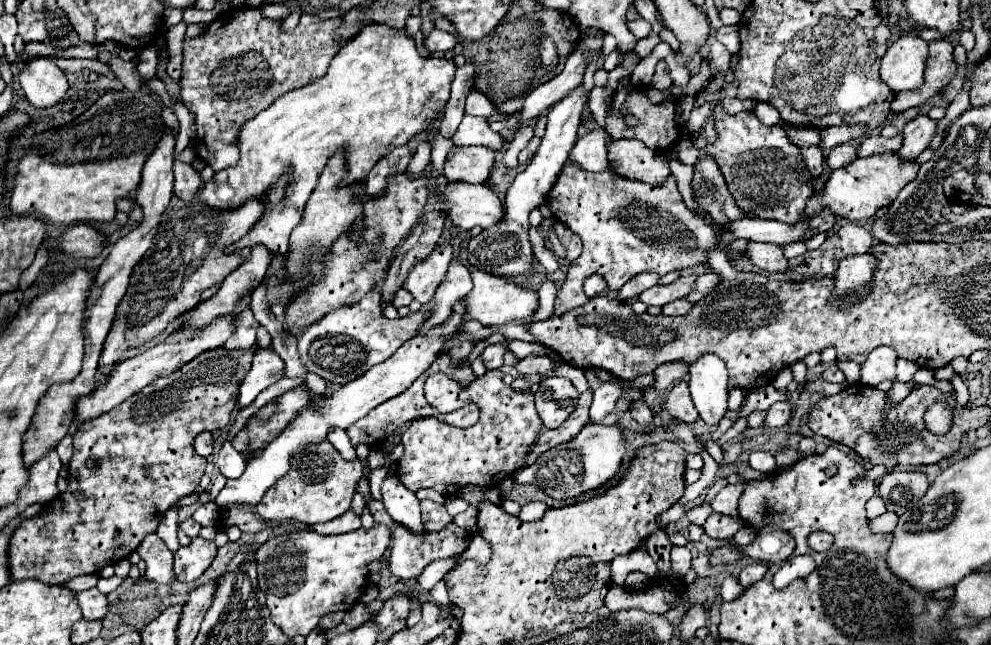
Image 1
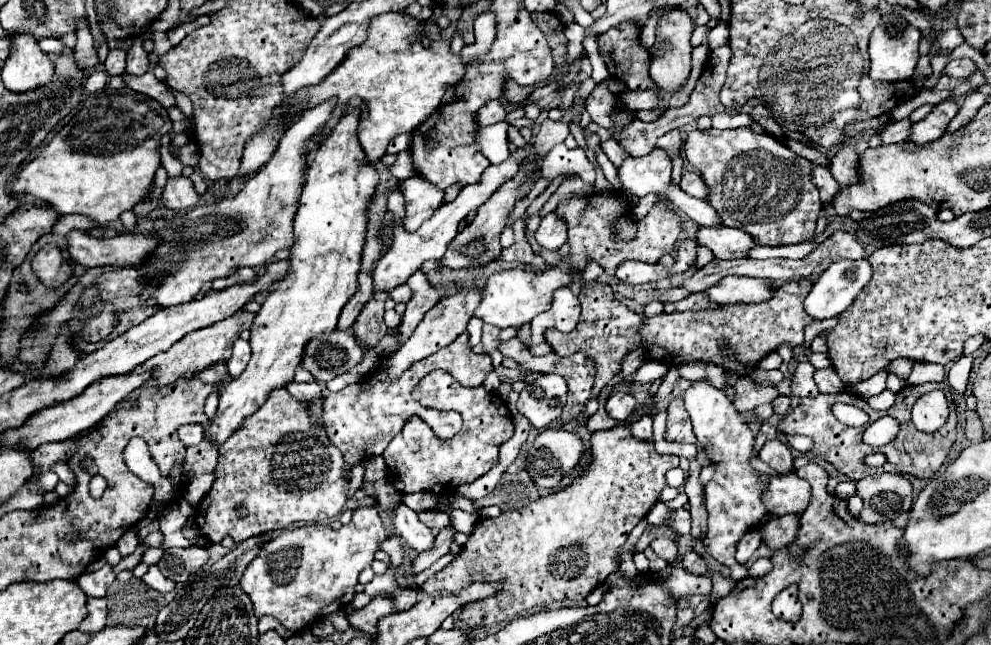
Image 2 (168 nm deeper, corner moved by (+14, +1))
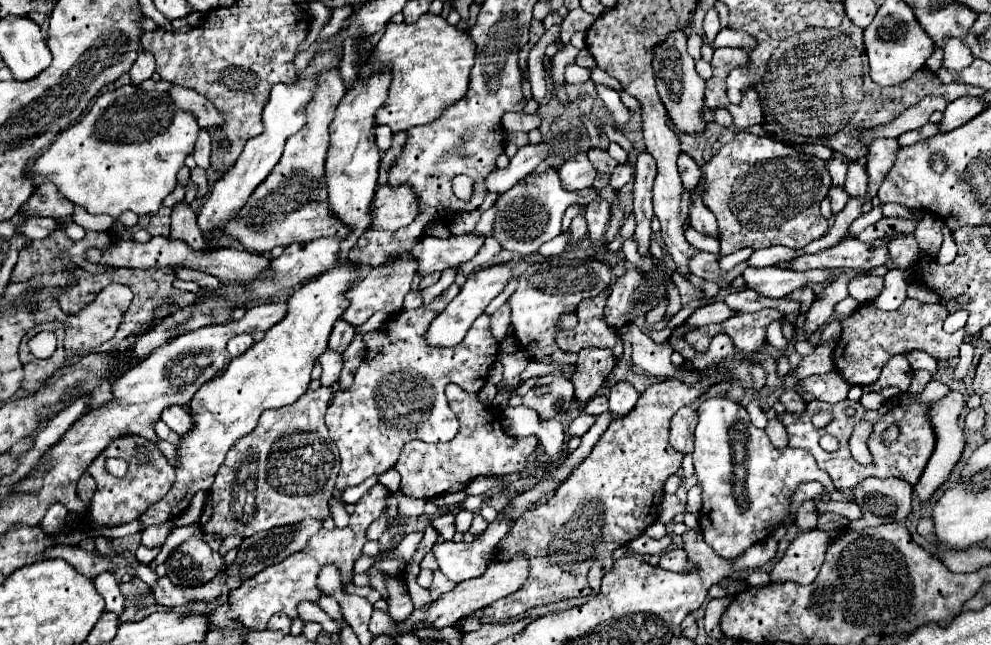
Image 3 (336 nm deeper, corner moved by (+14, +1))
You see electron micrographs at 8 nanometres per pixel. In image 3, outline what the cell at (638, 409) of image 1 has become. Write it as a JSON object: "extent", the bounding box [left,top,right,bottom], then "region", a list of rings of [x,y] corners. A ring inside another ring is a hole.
{"extent":[608,381,638,417],"region":[[[620,381],[610,389],[608,399],[610,399],[610,411],[614,415],[622,417],[622,415],[628,415],[634,409],[634,405],[638,401],[638,393],[630,383]]]}

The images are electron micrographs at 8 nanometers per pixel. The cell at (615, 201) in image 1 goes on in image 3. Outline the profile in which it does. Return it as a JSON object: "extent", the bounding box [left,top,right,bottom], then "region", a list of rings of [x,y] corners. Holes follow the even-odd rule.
{"extent":[556,313,578,331],"region":[[[566,313],[566,315],[562,315],[562,317],[558,319],[558,323],[556,323],[556,327],[558,327],[560,331],[570,331],[570,329],[574,329],[576,325],[578,325],[576,313]]]}

